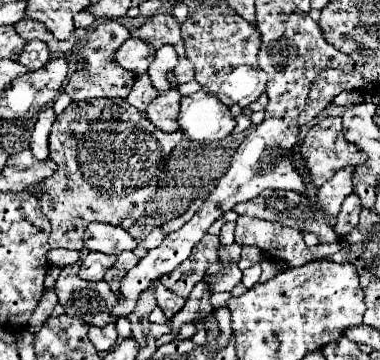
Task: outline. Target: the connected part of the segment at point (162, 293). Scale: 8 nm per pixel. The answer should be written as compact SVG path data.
M155 283L155 293L157 293L157 303L163 309L165 317L173 317L177 311L181 311L181 307L185 305L185 299L177 297L175 293L171 293L169 289L165 289L161 283Z

